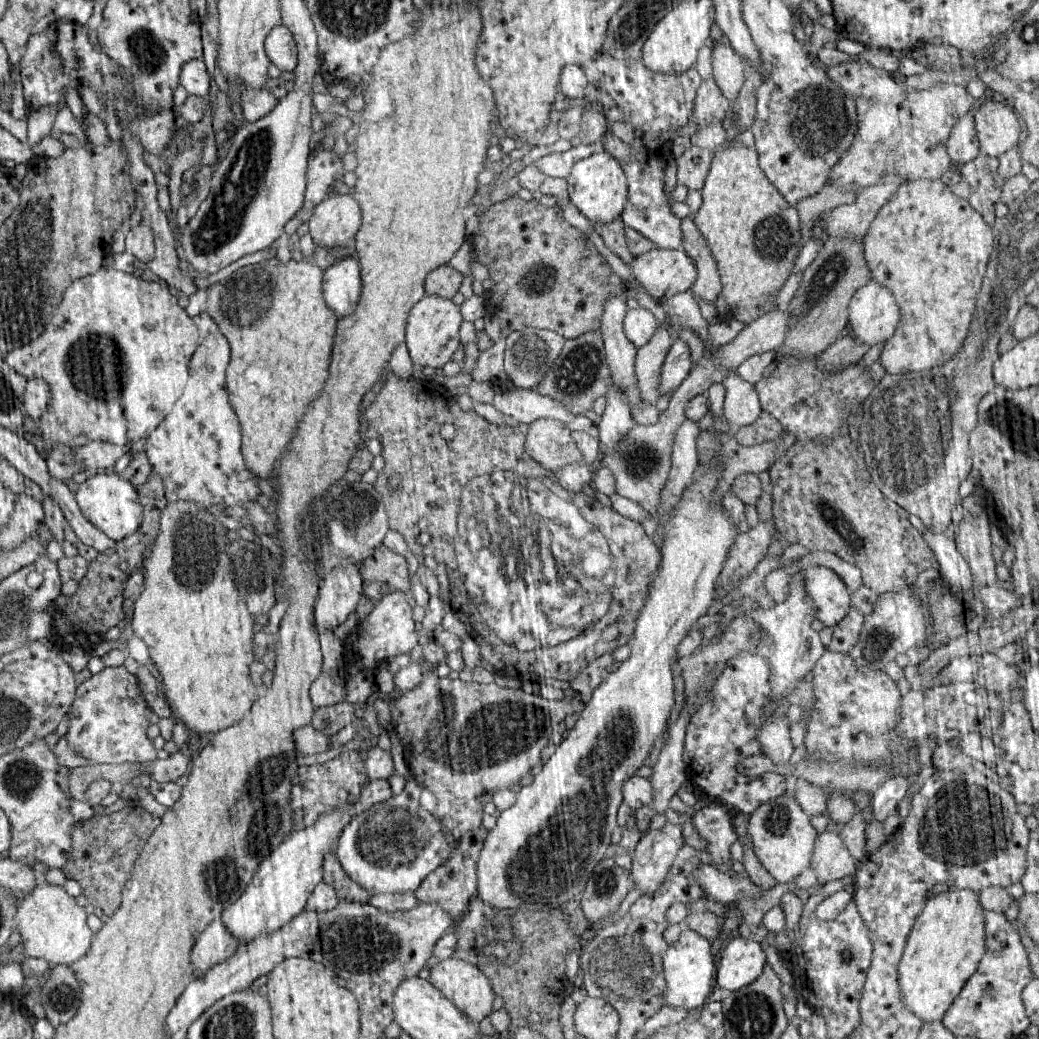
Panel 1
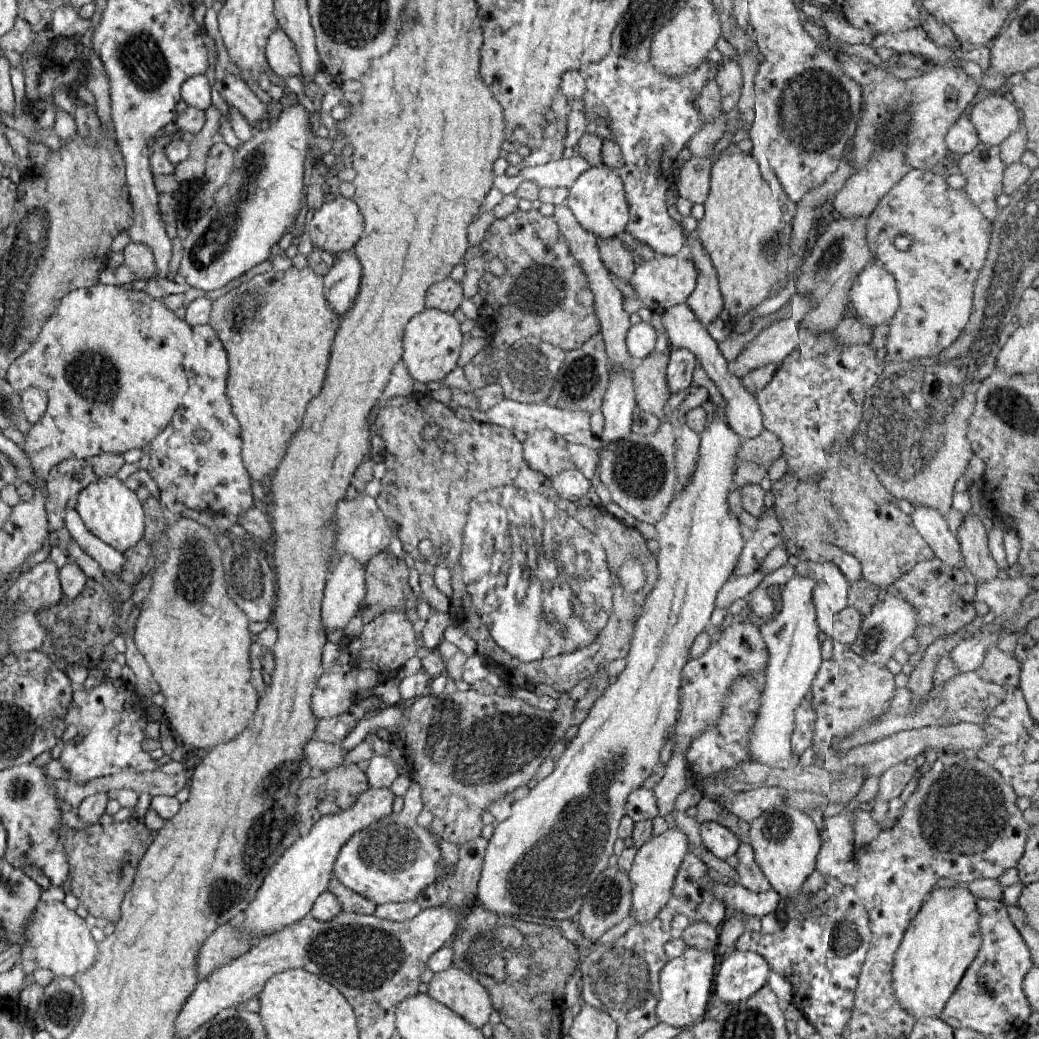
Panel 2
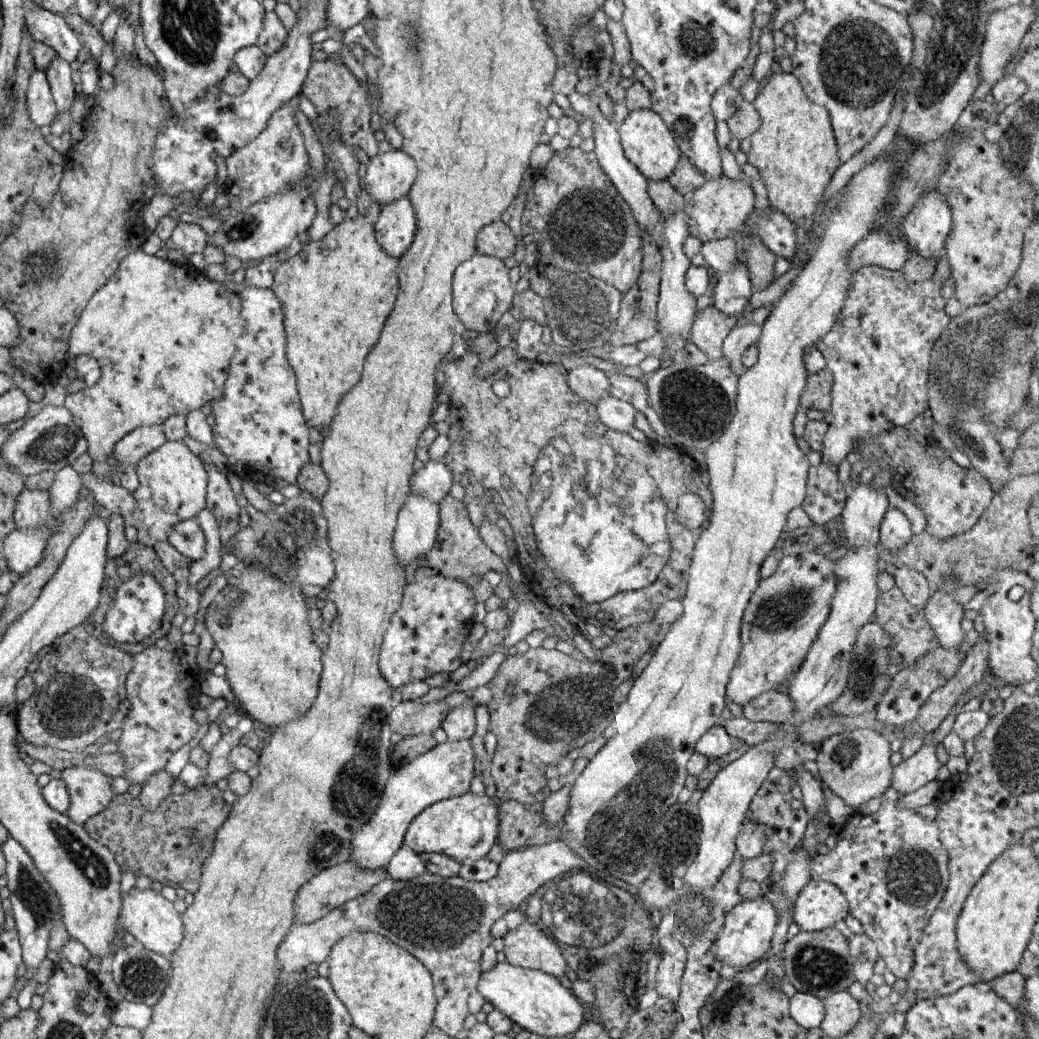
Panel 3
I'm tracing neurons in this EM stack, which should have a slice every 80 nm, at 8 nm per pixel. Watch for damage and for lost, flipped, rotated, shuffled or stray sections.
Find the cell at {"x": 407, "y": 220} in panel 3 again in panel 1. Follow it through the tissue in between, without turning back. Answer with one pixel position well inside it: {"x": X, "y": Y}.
{"x": 343, "y": 289}

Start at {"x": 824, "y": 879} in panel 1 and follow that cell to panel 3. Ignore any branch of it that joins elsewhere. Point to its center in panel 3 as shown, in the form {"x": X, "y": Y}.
{"x": 922, "y": 769}

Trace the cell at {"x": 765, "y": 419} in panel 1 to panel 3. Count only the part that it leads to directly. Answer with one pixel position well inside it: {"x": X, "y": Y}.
{"x": 817, "y": 394}

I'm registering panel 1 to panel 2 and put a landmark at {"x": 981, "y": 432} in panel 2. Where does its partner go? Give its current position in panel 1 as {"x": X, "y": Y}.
{"x": 982, "y": 443}

